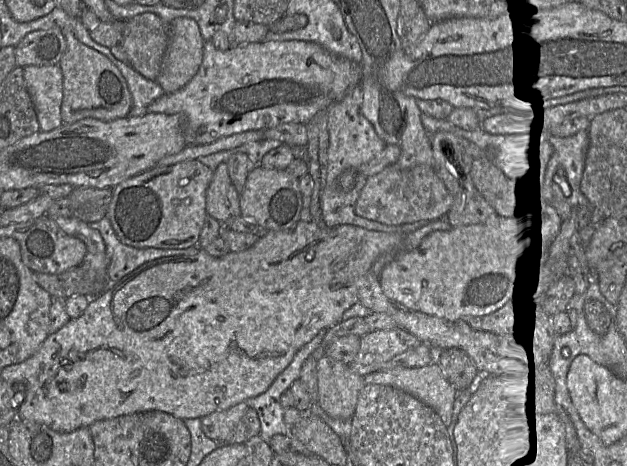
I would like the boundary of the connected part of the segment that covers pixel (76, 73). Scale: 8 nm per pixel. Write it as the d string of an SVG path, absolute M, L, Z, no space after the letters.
M69 28L62 29L66 50L58 63L63 75L61 118L71 124L85 118L112 121L127 117L132 107L132 96L120 70L108 57L83 44Z

